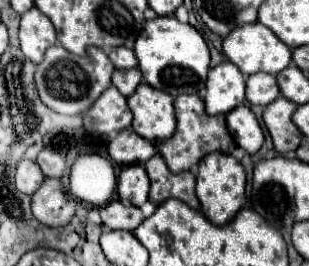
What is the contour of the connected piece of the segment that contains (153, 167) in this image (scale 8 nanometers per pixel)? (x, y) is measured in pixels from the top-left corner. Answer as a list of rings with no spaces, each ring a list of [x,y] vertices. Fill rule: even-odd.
[[[160,154],[146,160],[144,168],[146,168],[148,178],[150,178],[150,198],[148,200],[152,204],[158,206],[168,198],[178,198],[184,204],[188,204],[190,208],[200,206],[200,202],[196,198],[196,192],[194,192],[196,180],[194,180],[192,172],[172,174]]]

